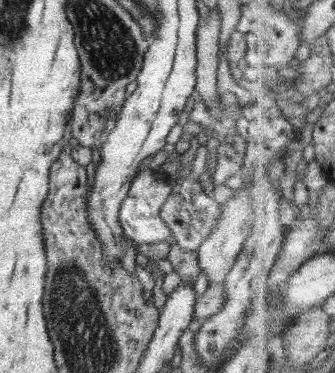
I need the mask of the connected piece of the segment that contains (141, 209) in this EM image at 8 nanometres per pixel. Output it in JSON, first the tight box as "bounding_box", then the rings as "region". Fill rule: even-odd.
{"bounding_box":[119,169,173,244],"region":[[[146,169],[132,180],[128,195],[123,199],[119,209],[119,223],[125,236],[133,244],[151,244],[151,242],[171,242],[172,233],[160,218],[160,208],[165,204],[167,196],[173,190],[172,180],[157,178],[154,171]]]}

